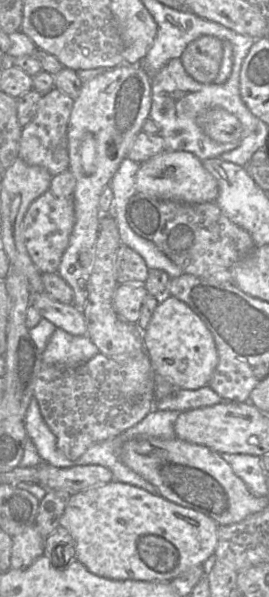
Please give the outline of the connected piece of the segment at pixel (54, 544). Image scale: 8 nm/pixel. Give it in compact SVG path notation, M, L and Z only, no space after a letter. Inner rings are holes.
M59 525L45 538L43 555L58 569L65 569L76 559L75 541L66 528Z

